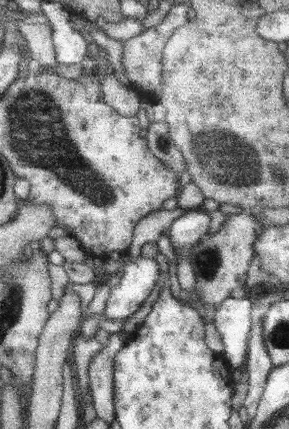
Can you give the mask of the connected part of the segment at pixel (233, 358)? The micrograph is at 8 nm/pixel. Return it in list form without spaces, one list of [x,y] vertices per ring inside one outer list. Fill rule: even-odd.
[[[225,298],[210,318],[223,344],[222,356],[230,371],[242,367],[247,351],[246,334],[250,328],[251,299]]]

